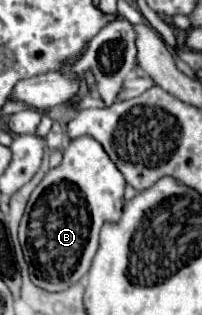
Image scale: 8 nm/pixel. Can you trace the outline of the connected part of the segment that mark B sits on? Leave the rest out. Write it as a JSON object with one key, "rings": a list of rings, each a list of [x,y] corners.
{"rings":[[[90,136],[70,140],[68,148],[64,150],[62,164],[58,168],[52,168],[46,174],[46,178],[36,186],[36,190],[28,200],[24,218],[20,222],[20,246],[24,252],[24,260],[28,264],[32,284],[36,284],[46,292],[62,292],[74,286],[90,270],[102,226],[106,222],[118,222],[122,218],[124,186],[126,186],[124,176],[112,164],[104,148],[96,144],[96,140],[92,140]]]}

